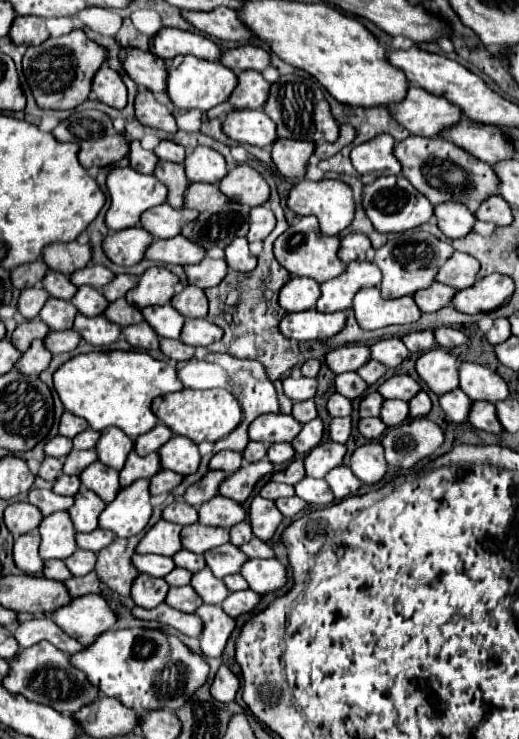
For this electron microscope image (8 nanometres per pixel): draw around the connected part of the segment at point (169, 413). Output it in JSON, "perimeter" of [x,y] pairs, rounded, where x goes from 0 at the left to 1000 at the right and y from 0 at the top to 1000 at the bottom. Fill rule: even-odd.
{"perimeter":[[[351,526],[331,535],[312,535],[297,543],[293,556],[301,564],[328,578],[339,589],[355,589],[374,599],[389,597],[420,597],[447,586],[455,575],[466,570],[466,551],[455,537],[435,526]]]}

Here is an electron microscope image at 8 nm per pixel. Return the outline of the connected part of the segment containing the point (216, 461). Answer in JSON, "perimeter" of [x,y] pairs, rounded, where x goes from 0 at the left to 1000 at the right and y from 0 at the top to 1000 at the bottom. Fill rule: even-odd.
{"perimeter":[[[424,610],[408,618],[405,624],[405,635],[428,635],[435,640],[451,640],[455,635],[466,632],[466,613],[455,613],[455,610]]]}

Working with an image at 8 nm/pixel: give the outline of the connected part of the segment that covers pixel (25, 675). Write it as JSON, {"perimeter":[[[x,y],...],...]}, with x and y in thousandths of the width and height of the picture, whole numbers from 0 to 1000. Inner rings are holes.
{"perimeter":[[[81,867],[73,873],[62,873],[54,878],[42,878],[27,894],[19,894],[19,913],[8,916],[4,927],[19,938],[46,940],[54,949],[73,949],[81,954],[96,954],[100,959],[139,968],[154,962],[162,954],[177,954],[193,943],[193,932],[185,932],[154,905],[139,903],[135,886],[123,886],[104,873],[92,873],[92,867]]]}

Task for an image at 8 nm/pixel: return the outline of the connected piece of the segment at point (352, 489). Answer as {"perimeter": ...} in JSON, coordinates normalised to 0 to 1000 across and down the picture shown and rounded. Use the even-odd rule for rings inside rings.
{"perimeter":[[[667,629],[640,635],[628,643],[628,651],[632,651],[640,667],[647,670],[647,675],[667,675],[671,670],[682,670],[697,659],[697,651]]]}

